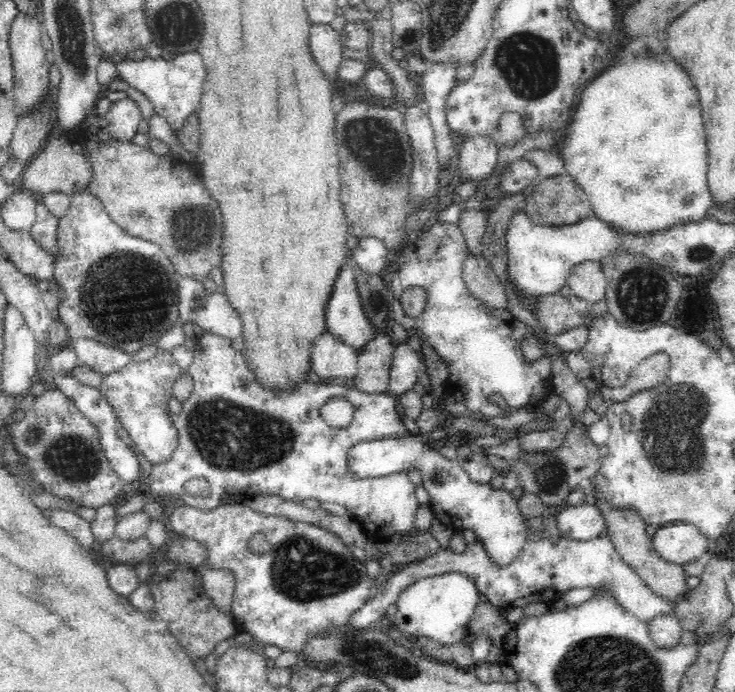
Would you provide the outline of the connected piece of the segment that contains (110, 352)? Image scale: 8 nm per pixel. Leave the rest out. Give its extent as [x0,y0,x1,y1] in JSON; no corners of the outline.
[72,337,130,375]

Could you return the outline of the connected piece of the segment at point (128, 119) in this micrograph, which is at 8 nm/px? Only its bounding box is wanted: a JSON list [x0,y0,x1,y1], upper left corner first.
[105,96,142,141]

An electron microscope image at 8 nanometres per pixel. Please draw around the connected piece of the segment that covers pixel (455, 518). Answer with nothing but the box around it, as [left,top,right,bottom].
[349,429,527,562]

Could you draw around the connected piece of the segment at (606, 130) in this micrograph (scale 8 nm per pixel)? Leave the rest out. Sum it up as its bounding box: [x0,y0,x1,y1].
[561,54,713,239]

